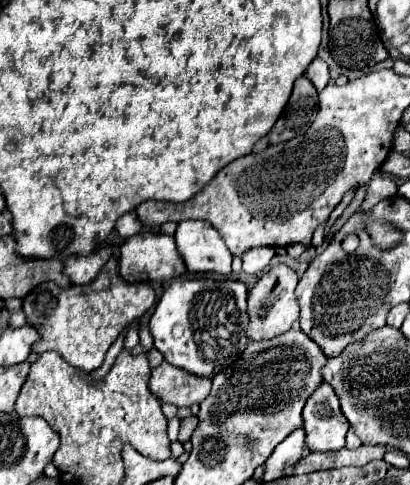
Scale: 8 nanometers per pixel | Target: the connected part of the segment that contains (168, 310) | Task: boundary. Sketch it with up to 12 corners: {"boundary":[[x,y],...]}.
{"boundary":[[172,282],[154,348],[196,376],[248,344],[246,284]]}

